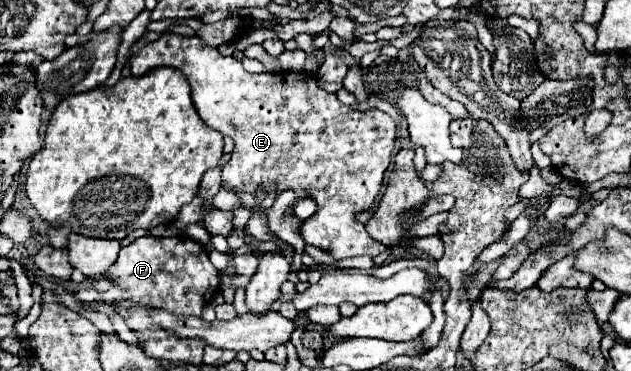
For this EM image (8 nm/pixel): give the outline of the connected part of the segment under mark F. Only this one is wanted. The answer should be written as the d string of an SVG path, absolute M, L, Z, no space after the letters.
M188 236L138 238L130 246L120 250L118 260L114 262L114 266L110 266L106 276L114 278L118 286L128 288L132 292L132 302L162 306L174 310L174 314L186 316L200 316L204 304L210 302L220 286L218 272L210 264L206 248Z

